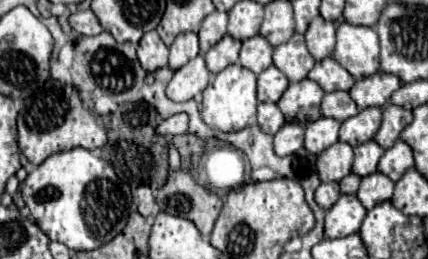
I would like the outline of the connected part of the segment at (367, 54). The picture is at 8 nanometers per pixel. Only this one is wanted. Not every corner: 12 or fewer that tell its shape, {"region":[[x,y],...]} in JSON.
{"region":[[340,23],[334,59],[356,79],[380,71],[372,27]]}

